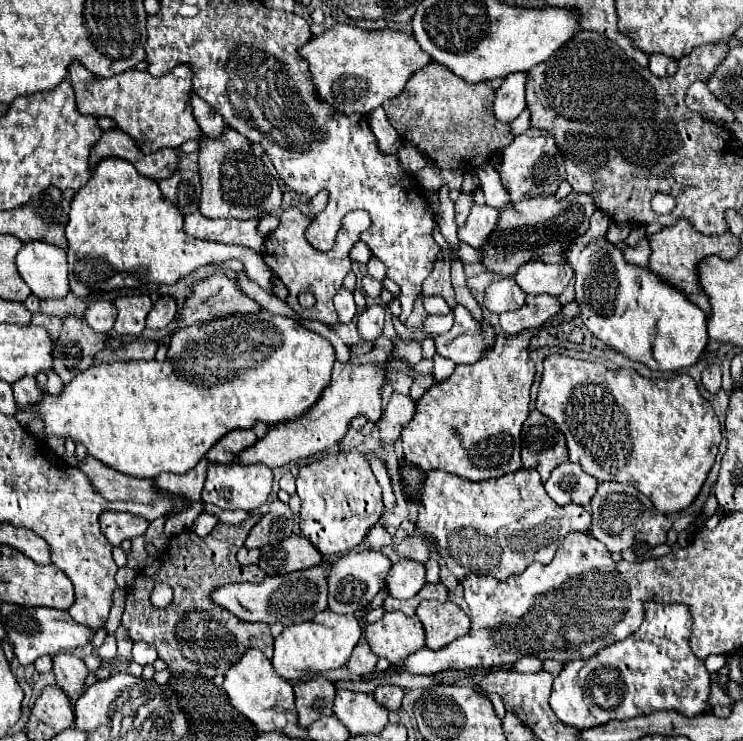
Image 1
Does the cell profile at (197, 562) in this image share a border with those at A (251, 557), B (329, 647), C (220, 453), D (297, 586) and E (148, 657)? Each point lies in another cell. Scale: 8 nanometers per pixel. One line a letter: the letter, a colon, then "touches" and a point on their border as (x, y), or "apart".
A: touches (241, 563)
B: touches (273, 649)
C: apart
D: touches (230, 611)
E: touches (150, 645)

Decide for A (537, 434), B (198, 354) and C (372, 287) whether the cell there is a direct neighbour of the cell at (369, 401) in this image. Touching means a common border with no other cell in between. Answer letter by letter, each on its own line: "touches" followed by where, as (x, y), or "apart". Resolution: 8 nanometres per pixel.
A: apart
B: touches (311, 405)
C: apart

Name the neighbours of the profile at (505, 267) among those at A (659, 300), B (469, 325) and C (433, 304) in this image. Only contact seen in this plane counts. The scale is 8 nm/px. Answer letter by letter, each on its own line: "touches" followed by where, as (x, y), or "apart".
A: touches (574, 238)
B: apart
C: apart

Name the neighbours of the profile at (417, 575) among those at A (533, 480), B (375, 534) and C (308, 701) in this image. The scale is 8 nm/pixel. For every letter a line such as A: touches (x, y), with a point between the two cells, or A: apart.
A: touches (413, 559)
B: apart
C: apart

